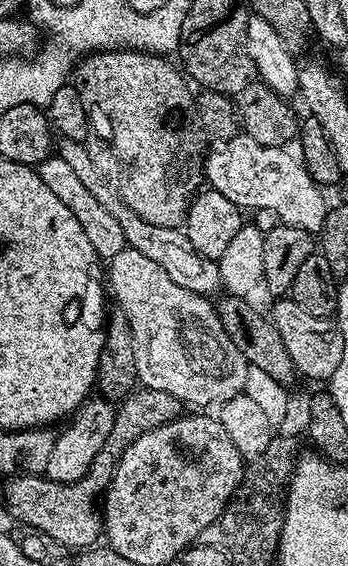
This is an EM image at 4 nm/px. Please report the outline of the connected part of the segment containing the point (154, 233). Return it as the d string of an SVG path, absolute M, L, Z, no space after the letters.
M61 139L56 144L55 151L63 161L67 161L67 165L71 165L71 170L79 176L79 181L83 181L87 189L91 189L91 194L99 200L99 205L103 205L103 209L107 209L107 213L111 213L111 217L119 221L128 246L143 253L143 257L148 257L150 261L155 261L155 265L162 267L167 272L167 277L175 281L175 285L183 285L183 289L191 289L191 293L213 297L222 290L217 260L204 259L195 249L195 245L191 245L182 228L151 225L151 221L143 221L143 217L139 217L139 213L135 213L135 209L131 209L131 205L127 205L127 201L123 201L119 193L115 193L115 189L105 180L101 170L95 165L92 150L85 143Z

